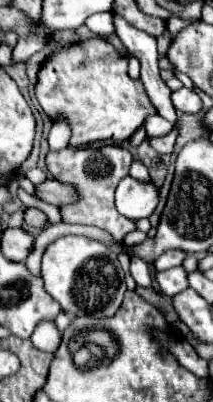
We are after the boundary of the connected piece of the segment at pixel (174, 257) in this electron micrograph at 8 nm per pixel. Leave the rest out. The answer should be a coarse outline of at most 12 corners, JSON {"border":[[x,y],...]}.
{"border":[[174,249],[154,263],[157,271],[182,265],[187,254]]}

